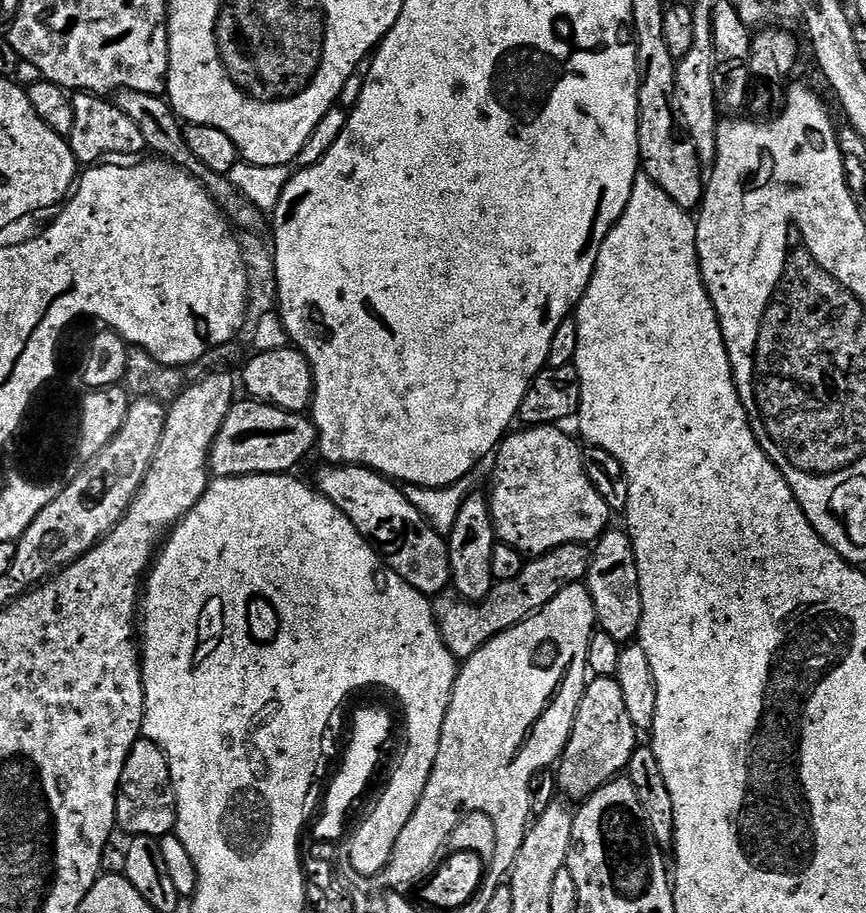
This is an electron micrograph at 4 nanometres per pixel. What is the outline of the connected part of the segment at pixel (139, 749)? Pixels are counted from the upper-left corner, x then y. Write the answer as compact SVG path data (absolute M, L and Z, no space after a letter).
M143 738L134 742L130 754L126 758L126 766L122 766L122 778L116 795L116 828L128 832L129 837L169 835L176 827L176 791L170 778L170 766L164 751L152 740Z

